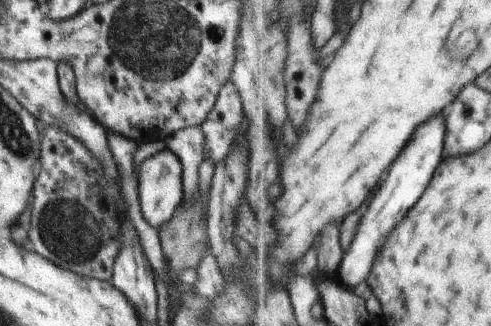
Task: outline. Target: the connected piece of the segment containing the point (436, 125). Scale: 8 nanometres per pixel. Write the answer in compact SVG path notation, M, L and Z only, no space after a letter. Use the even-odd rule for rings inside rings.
M445 114L433 116L431 120L421 124L421 128L417 128L417 132L413 134L413 140L405 146L405 152L395 160L395 164L393 164L393 168L391 168L385 184L383 184L381 194L373 202L371 210L363 216L363 220L359 224L359 232L357 232L357 236L353 239L352 245L346 251L340 264L338 278L345 286L354 288L363 281L367 282L378 248L386 241L390 232L409 214L409 210L419 202L419 198L423 196L433 174L437 172L438 166L445 157L444 144L447 129Z

